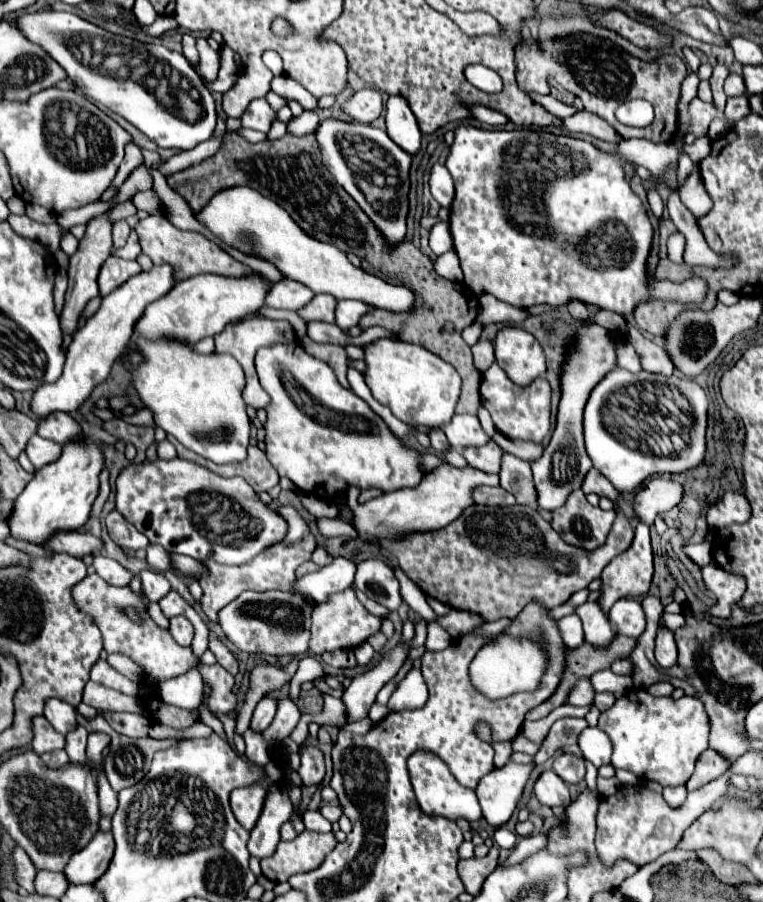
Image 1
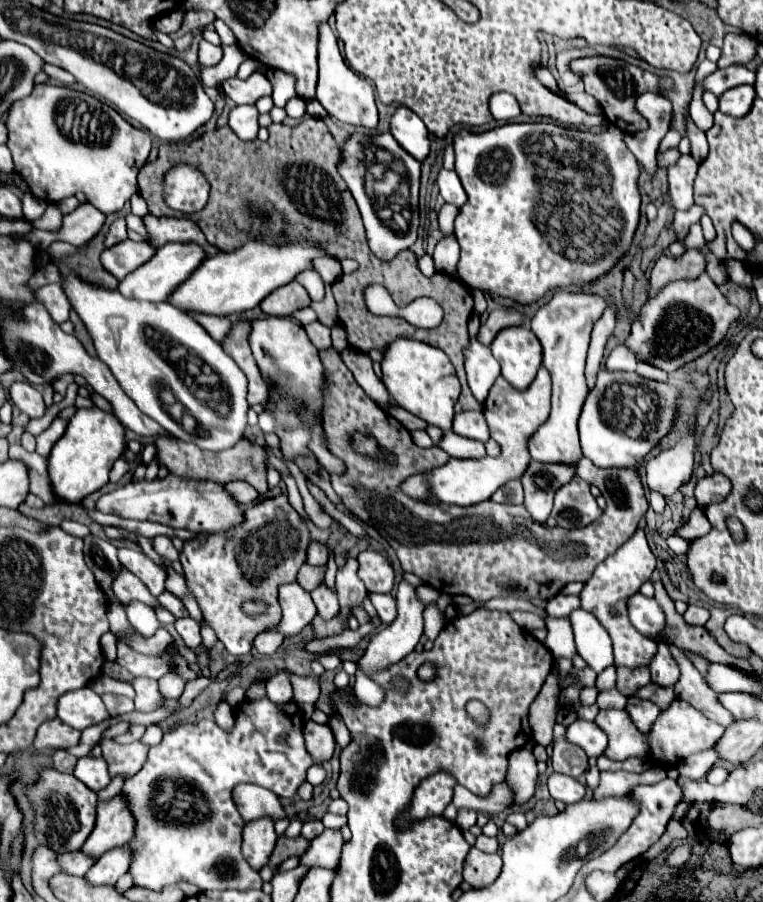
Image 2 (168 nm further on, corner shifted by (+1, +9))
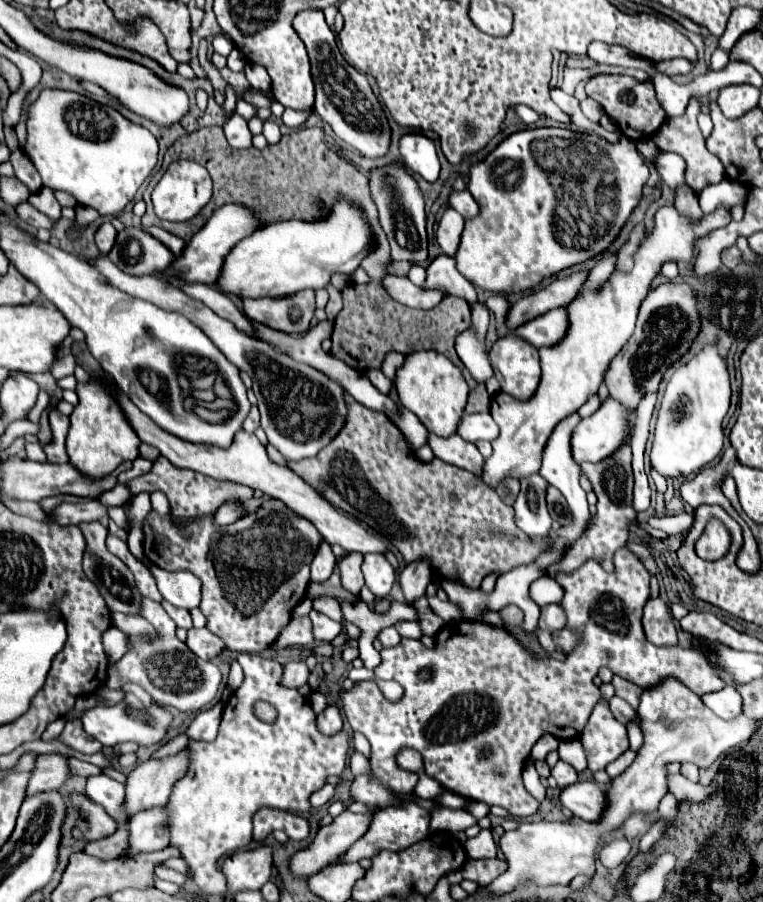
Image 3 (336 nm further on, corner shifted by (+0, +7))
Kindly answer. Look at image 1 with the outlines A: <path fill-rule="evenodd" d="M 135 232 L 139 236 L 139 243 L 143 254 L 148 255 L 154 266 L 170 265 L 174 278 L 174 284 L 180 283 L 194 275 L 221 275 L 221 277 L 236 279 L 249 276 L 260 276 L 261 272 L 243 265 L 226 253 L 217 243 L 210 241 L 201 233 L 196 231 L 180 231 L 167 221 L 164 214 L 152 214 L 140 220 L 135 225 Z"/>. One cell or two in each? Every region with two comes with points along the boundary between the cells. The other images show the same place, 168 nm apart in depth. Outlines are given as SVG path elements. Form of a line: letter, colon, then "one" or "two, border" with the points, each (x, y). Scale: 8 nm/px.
A: one

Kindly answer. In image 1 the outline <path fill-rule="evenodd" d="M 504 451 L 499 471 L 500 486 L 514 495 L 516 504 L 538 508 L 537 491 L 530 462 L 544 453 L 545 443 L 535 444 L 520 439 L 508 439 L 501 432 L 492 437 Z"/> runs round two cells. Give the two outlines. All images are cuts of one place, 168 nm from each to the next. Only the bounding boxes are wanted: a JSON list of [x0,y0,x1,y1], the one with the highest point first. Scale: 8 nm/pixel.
[[492,432,545,462],[499,452,538,508]]

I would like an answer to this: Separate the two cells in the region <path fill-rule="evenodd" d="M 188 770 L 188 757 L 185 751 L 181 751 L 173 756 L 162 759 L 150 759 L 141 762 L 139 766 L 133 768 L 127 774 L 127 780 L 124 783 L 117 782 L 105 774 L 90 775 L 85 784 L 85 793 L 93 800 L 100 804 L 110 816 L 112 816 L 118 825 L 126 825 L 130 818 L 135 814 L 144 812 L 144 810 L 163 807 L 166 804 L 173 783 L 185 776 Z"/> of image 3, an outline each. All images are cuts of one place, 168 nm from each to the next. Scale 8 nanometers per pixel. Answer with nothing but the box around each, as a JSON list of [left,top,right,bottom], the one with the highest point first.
[[124,751,188,821],[85,774,126,825]]

